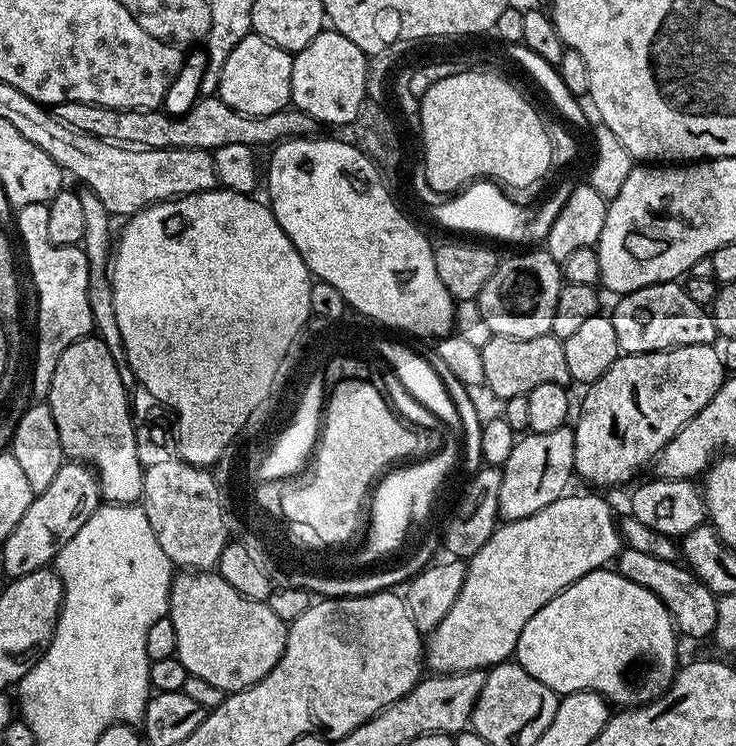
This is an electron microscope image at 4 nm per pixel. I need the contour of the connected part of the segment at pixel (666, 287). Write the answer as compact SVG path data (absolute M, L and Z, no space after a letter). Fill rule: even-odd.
M683 283L651 284L623 293L617 300L620 301L616 309L611 309L610 315L621 353L665 352L668 348L712 344L717 339L716 322L711 311L698 306L698 302L686 294Z

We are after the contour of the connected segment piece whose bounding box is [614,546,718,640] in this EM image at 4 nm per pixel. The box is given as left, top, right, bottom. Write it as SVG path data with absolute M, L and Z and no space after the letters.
M624 546L621 547L620 555L616 557L614 564L621 574L630 578L630 582L638 582L638 586L646 586L646 590L658 594L681 637L689 636L692 640L704 640L715 633L718 622L718 598L683 563L666 562L662 558L654 558L654 554L646 554L643 550Z

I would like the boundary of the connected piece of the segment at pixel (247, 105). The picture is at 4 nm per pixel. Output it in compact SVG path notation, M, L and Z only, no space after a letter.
M255 34L242 37L234 46L234 50L230 50L220 71L218 85L220 100L226 102L226 106L247 116L265 116L285 111L292 98L290 90L292 57L293 53L266 42L266 38Z

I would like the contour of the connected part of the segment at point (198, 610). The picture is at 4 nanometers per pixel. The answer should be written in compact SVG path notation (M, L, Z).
M216 570L181 571L172 582L170 598L168 599L168 616L174 622L176 659L182 662L182 666L186 666L188 675L202 678L205 682L210 682L214 686L218 686L226 694L240 692L244 688L254 686L262 678L266 678L266 674L270 674L270 670L274 670L274 666L282 658L284 647L286 646L286 638L288 637L288 624L282 618L278 618L278 614L274 614L274 610L270 610L270 606L267 602L262 600L251 600L242 594L238 594L238 590L234 590L234 586L230 586L230 582L226 582L226 578L222 578L219 571Z

